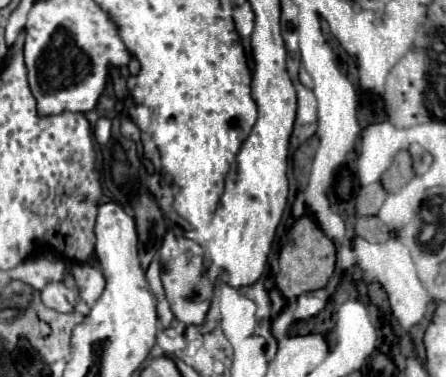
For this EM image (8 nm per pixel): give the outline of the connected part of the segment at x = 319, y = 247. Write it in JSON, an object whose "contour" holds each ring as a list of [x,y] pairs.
{"contour":[[[301,217],[291,229],[293,245],[285,245],[279,257],[279,273],[275,277],[277,287],[285,299],[299,297],[303,293],[323,289],[335,271],[335,243],[317,227],[311,217]]]}

